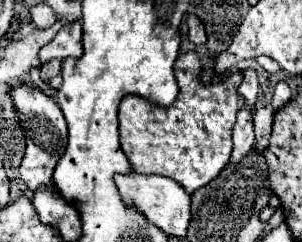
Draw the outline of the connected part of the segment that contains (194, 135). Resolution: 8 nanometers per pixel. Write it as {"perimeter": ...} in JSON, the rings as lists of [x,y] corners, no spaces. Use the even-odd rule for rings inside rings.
{"perimeter":[[[175,64],[179,84],[177,100],[169,108],[151,106],[139,96],[123,98],[119,106],[119,138],[125,156],[137,174],[159,174],[173,178],[187,194],[209,184],[229,162],[231,130],[243,104],[237,94],[239,74],[217,84],[201,84],[201,64]]]}

